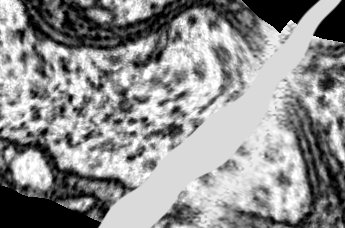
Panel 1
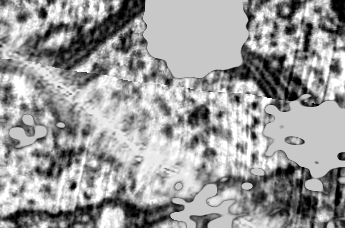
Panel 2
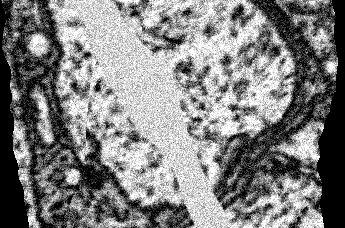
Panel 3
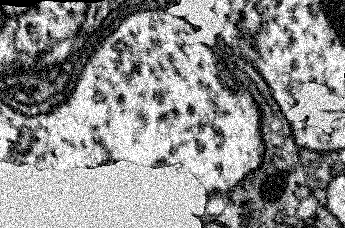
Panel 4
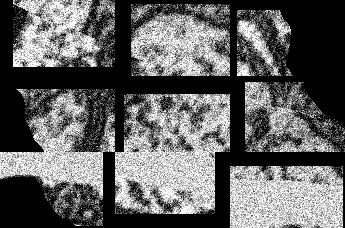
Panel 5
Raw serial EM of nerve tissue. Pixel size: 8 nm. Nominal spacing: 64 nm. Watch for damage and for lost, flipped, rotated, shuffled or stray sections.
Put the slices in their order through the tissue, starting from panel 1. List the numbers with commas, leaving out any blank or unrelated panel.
1, 2, 3, 4, 5

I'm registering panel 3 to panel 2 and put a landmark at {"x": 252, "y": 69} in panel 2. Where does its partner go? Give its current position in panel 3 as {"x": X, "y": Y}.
{"x": 237, "y": 177}

